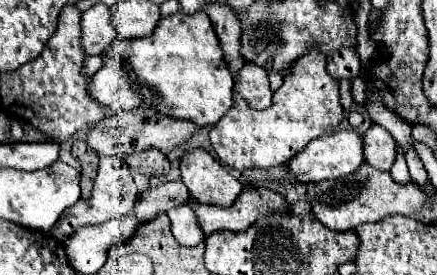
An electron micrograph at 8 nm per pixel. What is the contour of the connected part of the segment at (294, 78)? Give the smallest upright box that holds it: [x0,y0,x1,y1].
[209,50,343,168]

